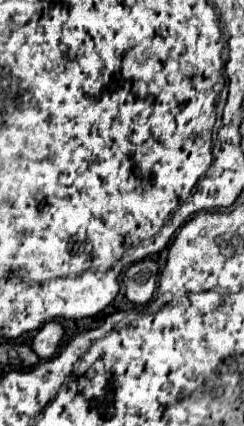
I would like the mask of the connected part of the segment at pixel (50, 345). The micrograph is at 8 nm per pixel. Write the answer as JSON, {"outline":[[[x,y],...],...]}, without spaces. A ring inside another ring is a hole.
{"outline":[[[50,322],[40,328],[40,332],[32,340],[32,348],[38,352],[40,358],[52,358],[62,342],[64,326],[60,322]]]}

